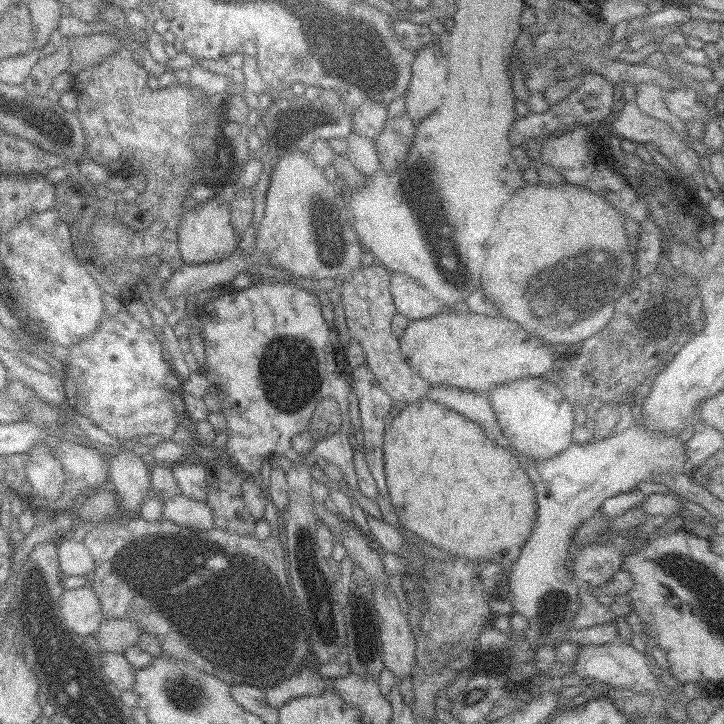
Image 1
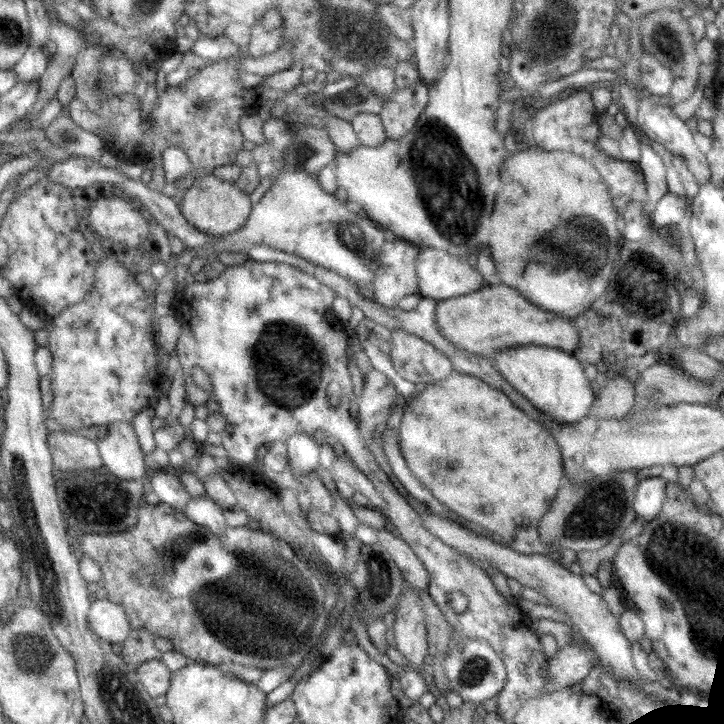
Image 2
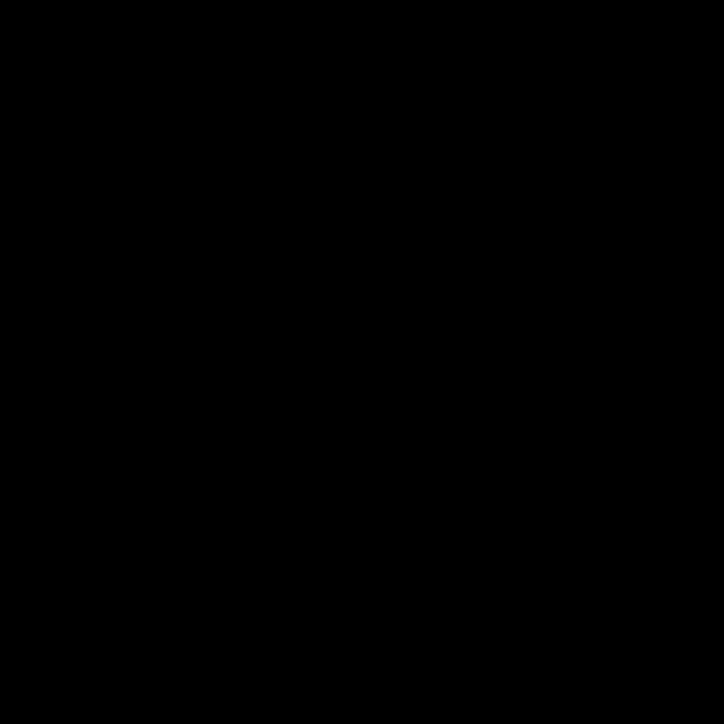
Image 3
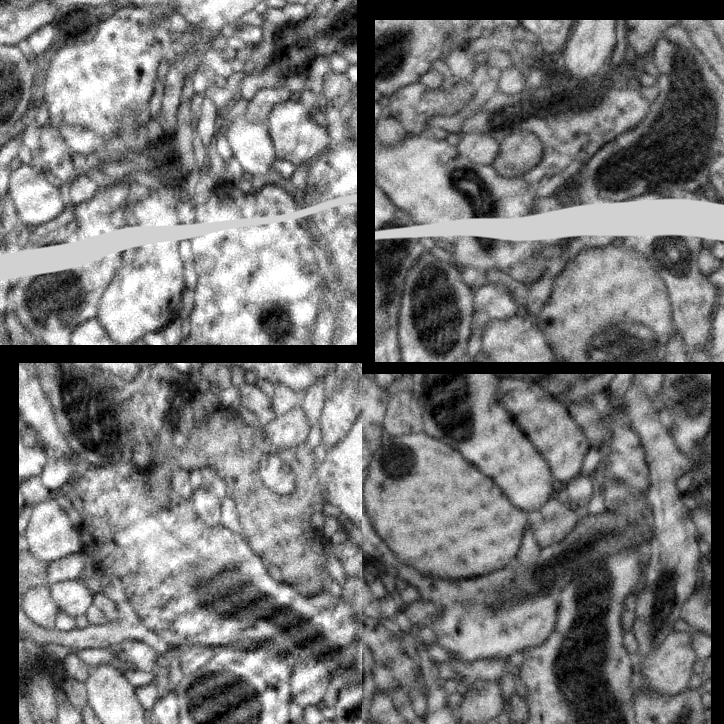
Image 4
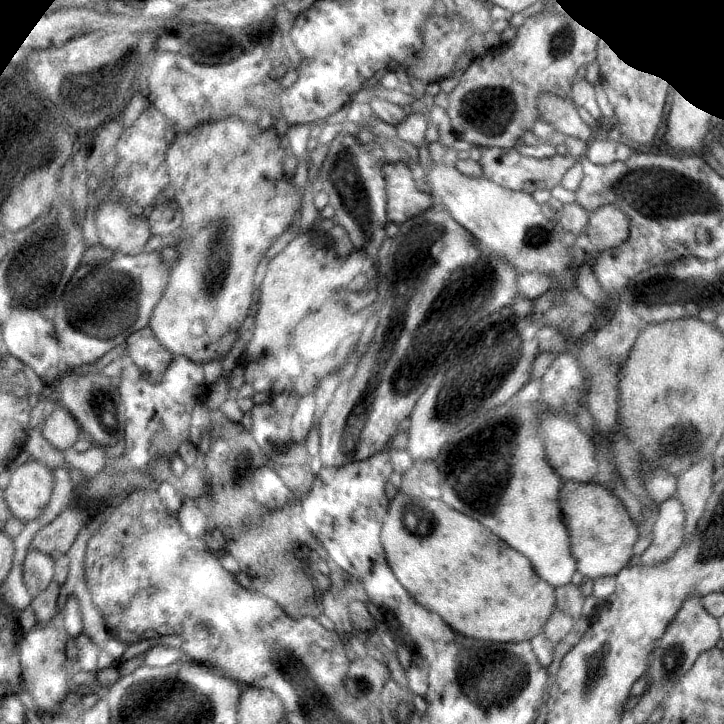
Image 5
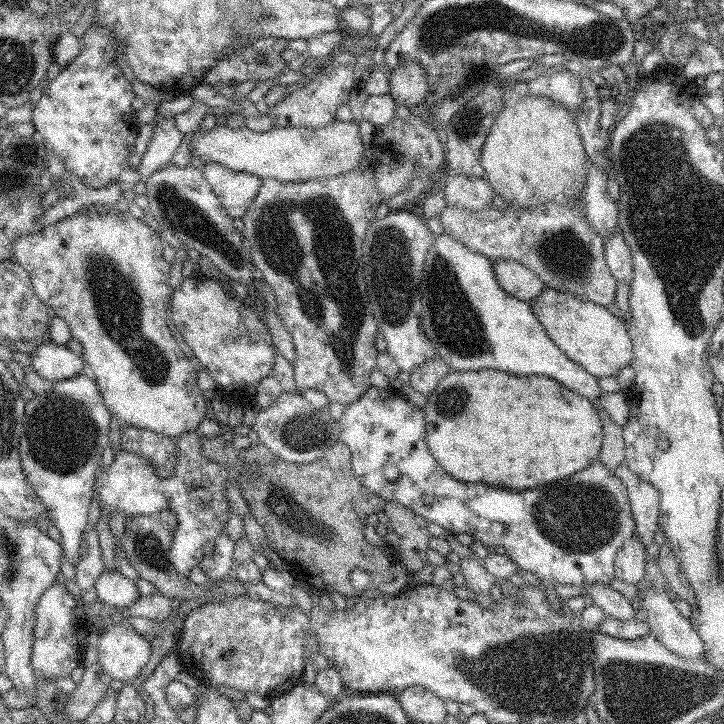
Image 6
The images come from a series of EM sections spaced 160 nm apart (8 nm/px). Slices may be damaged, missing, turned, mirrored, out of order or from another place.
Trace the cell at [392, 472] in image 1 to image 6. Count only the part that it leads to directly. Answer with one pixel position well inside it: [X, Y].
[535, 431]

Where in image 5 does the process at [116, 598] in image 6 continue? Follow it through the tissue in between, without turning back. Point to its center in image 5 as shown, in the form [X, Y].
[59, 430]

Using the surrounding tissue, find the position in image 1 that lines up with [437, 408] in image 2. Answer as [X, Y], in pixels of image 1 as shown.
[419, 431]

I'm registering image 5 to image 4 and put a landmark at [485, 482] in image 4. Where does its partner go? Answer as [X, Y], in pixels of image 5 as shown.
[507, 560]

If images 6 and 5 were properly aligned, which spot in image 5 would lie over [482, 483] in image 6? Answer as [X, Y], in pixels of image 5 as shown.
[429, 601]

